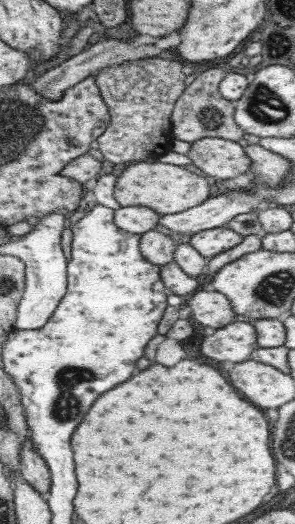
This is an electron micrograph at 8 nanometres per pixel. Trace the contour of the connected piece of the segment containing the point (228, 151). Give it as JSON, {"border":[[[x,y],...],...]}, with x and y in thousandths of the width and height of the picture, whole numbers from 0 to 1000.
{"border":[[[681,261],[631,292],[651,315],[729,342],[780,342],[841,330],[851,305],[810,271],[739,261]]]}

